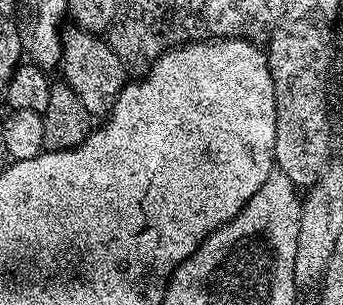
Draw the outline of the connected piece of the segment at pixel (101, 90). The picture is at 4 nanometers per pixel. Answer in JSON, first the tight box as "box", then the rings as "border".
{"box":[61,28,127,115],"border":[[[66,28],[61,34],[61,65],[65,69],[64,84],[79,95],[83,107],[87,107],[94,115],[112,114],[113,104],[117,102],[118,95],[127,84],[125,78],[126,62],[109,46],[108,40],[96,37],[85,29]]]}

